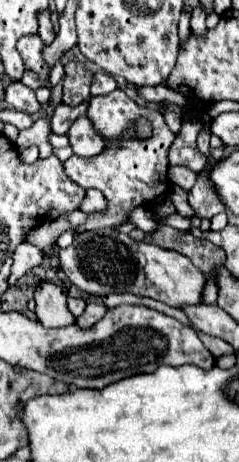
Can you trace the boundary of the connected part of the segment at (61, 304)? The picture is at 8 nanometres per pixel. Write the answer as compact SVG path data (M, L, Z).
M41 280L35 290L35 302L37 302L37 320L45 328L61 328L75 322L73 314L67 310L67 296L65 292L55 286L53 282Z

